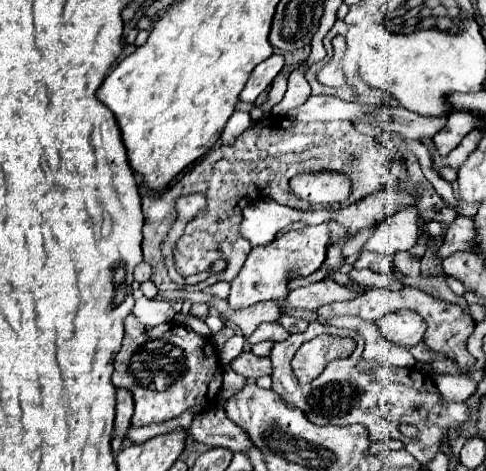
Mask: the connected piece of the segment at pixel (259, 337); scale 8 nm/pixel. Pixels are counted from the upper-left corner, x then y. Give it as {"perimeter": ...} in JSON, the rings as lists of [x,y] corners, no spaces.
{"perimeter":[[[263,323],[263,325],[259,325],[257,331],[249,337],[249,345],[261,343],[261,341],[273,341],[273,343],[277,343],[277,341],[283,341],[285,337],[289,337],[289,335],[291,335],[291,333],[289,333],[285,327],[281,327],[279,323]]]}

